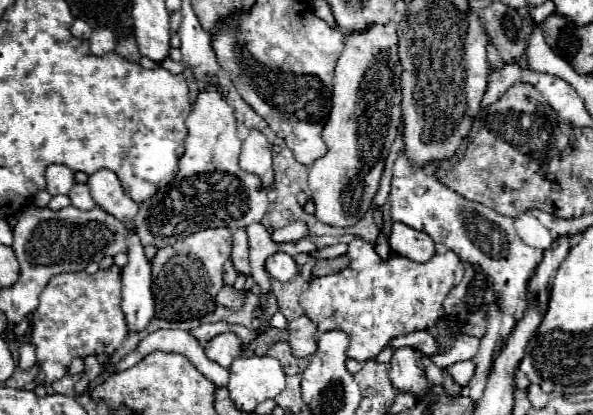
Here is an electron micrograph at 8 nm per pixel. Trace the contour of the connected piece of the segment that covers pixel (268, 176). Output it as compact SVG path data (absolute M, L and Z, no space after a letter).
M250 129L250 135L242 143L240 153L240 167L244 171L260 175L264 187L268 189L274 183L272 177L272 147L262 131Z

